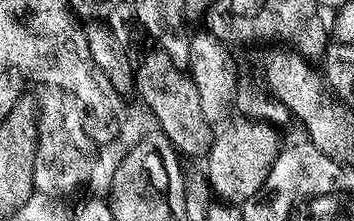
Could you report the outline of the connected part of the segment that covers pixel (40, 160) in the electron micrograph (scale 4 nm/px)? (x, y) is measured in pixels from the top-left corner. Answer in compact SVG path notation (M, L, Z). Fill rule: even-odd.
M43 84L37 89L38 145L34 167L35 189L44 194L61 197L90 176L96 145L86 133L84 109L78 100L54 84Z

